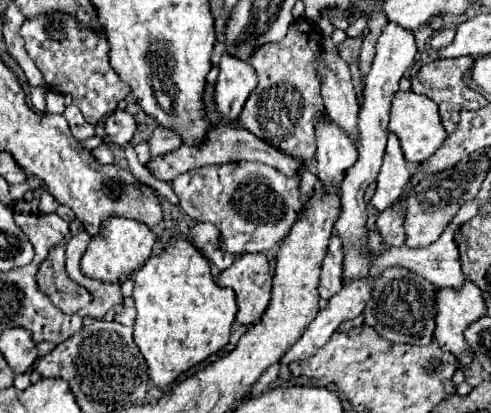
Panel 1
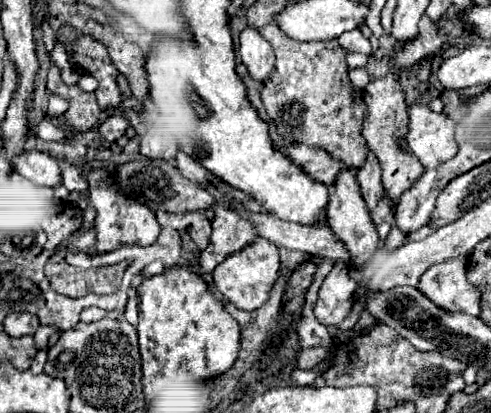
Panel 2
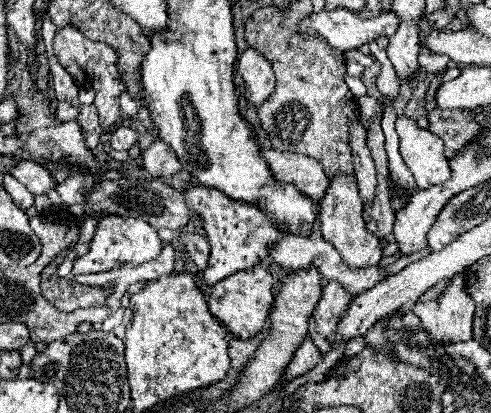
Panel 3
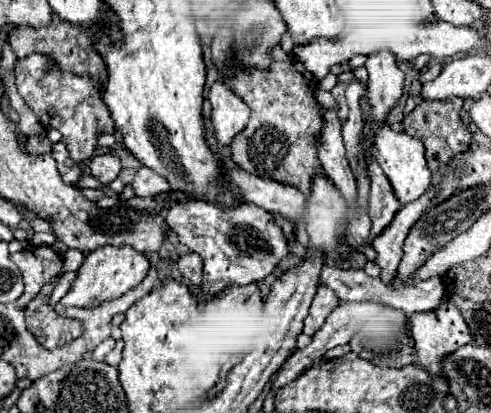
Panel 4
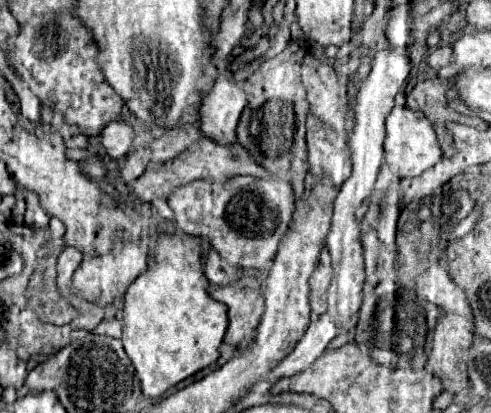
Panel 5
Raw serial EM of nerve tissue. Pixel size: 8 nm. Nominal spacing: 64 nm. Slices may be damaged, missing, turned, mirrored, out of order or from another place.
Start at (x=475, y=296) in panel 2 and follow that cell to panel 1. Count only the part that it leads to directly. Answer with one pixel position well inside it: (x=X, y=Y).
(x=457, y=309)

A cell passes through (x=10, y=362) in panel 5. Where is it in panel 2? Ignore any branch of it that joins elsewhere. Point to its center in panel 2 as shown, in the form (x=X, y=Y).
(x=17, y=326)

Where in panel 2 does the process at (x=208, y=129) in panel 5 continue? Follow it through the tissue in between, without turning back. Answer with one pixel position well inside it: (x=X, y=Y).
(x=256, y=54)

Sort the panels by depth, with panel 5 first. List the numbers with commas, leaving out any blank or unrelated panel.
5, 1, 4, 3, 2

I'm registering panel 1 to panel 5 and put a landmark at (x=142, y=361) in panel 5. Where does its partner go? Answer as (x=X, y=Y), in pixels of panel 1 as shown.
(x=151, y=348)

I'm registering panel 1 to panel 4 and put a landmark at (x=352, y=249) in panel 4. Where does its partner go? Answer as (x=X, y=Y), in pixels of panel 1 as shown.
(x=362, y=208)

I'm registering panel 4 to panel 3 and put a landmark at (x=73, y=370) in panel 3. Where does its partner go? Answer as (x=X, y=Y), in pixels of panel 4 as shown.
(x=67, y=403)

